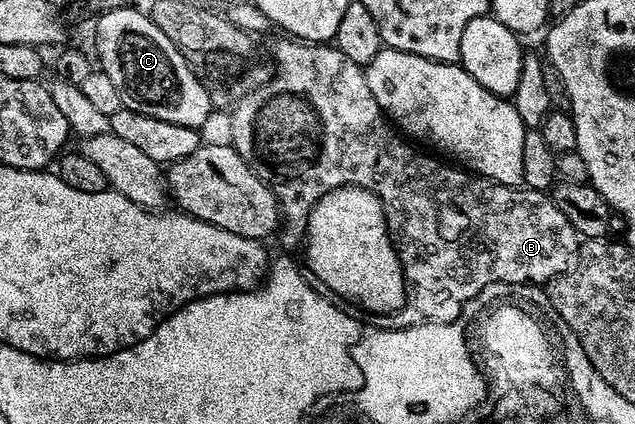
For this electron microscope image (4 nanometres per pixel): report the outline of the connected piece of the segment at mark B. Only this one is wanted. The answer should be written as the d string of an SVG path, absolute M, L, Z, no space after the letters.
M280 37L284 39L280 39L276 44L272 47L272 55L271 58L274 60L276 58L276 63L280 66L280 72L273 74L271 78L269 78L268 82L264 84L263 87L257 87L255 91L249 91L247 95L242 96L240 99L235 100L234 106L236 107L232 111L232 120L228 123L228 131L232 134L232 139L230 138L230 146L239 153L242 157L242 161L246 161L246 165L250 165L250 169L255 173L256 176L259 177L260 180L263 181L265 185L270 188L270 190L274 193L274 197L278 201L278 205L280 206L280 217L282 220L282 226L278 231L278 240L280 239L280 243L285 247L285 252L292 253L292 250L295 249L296 246L298 248L301 246L302 240L305 238L305 227L308 224L308 218L311 215L312 207L315 206L316 202L324 194L328 191L334 190L336 187L364 187L368 191L372 191L373 194L380 199L381 204L384 207L385 213L385 221L388 223L388 229L391 232L391 239L393 243L393 249L396 251L397 256L400 258L401 265L404 267L404 275L405 275L405 304L402 305L400 311L395 312L391 316L392 323L391 326L393 328L398 327L414 327L417 323L449 323L450 321L454 321L455 319L460 318L460 314L462 313L462 309L466 305L466 301L470 301L475 297L478 293L482 293L482 289L486 289L487 287L491 287L494 283L530 283L533 285L544 285L547 284L548 280L556 278L553 274L554 271L558 271L560 268L564 267L565 264L570 267L573 266L574 260L577 258L579 247L576 245L576 240L578 240L579 235L577 235L576 230L574 229L574 225L570 225L570 221L566 221L566 213L562 213L562 209L558 209L558 205L556 204L555 198L551 194L545 193L543 191L533 191L531 189L525 189L523 186L519 187L507 187L506 185L502 185L501 183L495 183L493 179L485 179L483 175L477 175L460 165L453 165L451 162L445 161L443 158L437 157L435 154L432 155L423 155L420 151L415 151L413 144L409 142L407 138L403 134L398 133L397 128L393 126L391 122L386 121L385 116L382 114L380 110L380 106L378 105L378 101L374 101L374 93L370 93L370 85L366 85L366 77L364 76L364 67L359 63L355 63L354 61L350 61L350 57L346 57L342 52L337 49L334 45L321 45L319 43L309 43L307 41L297 41L292 37Z

